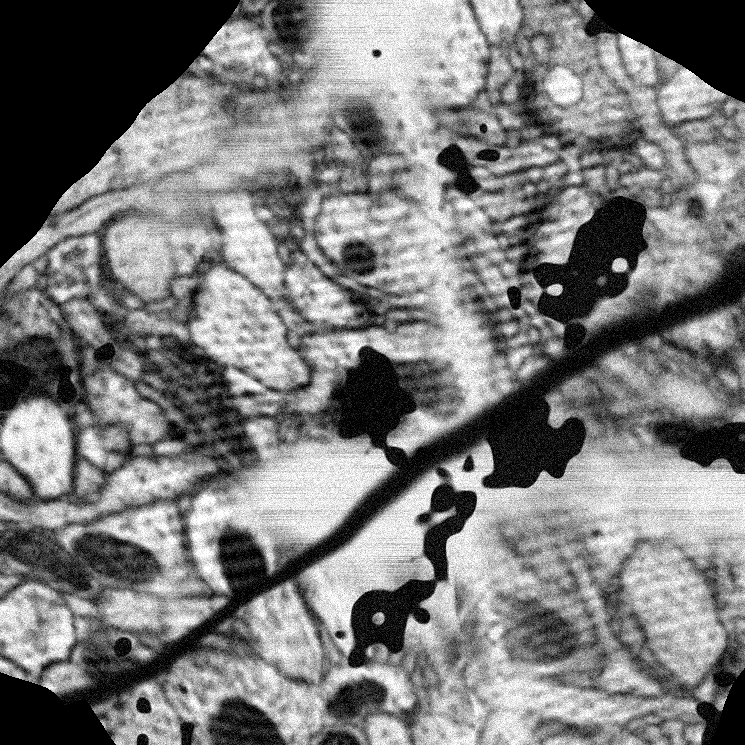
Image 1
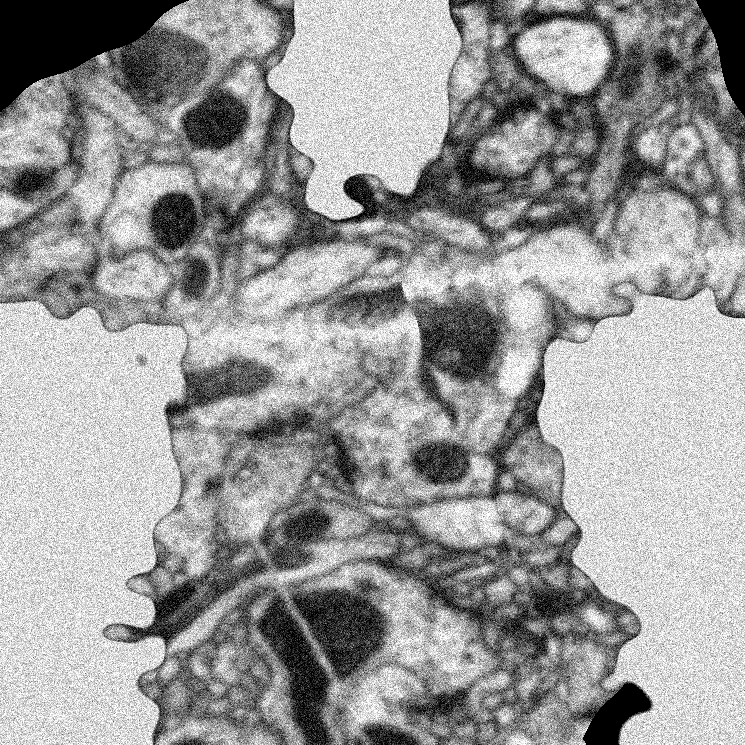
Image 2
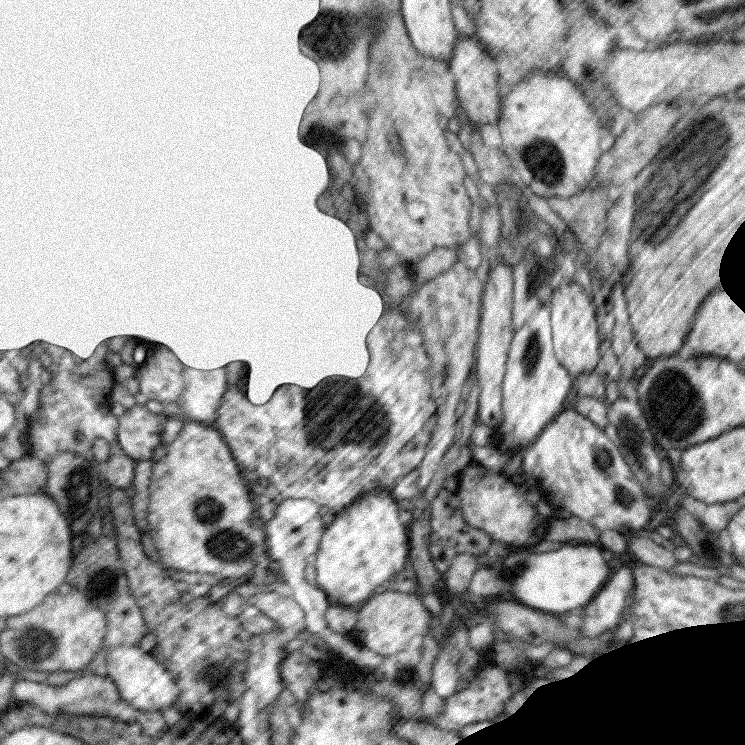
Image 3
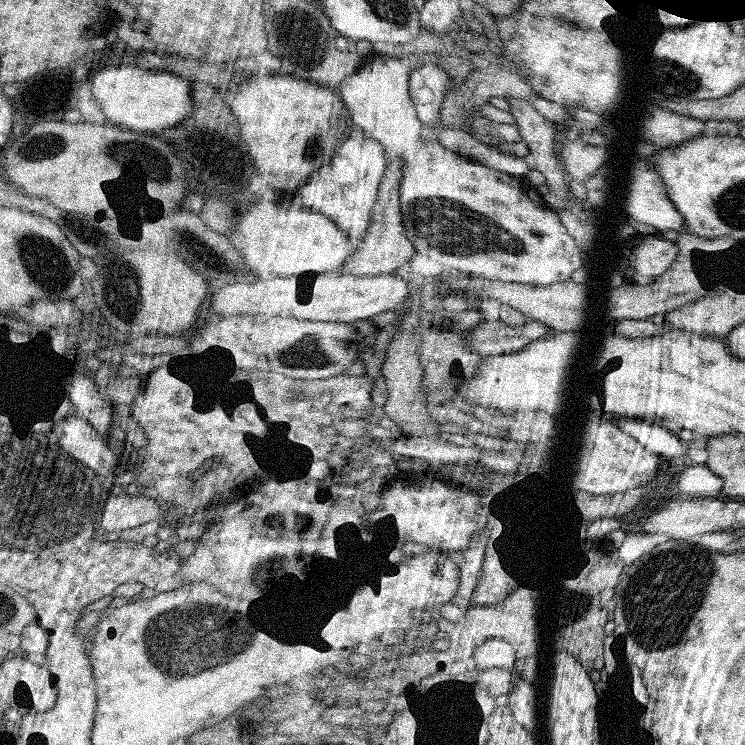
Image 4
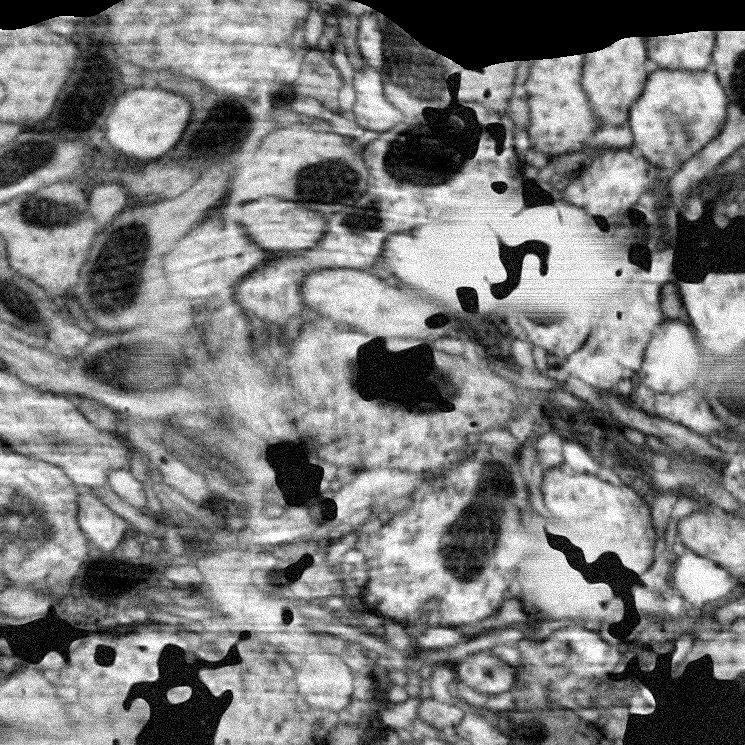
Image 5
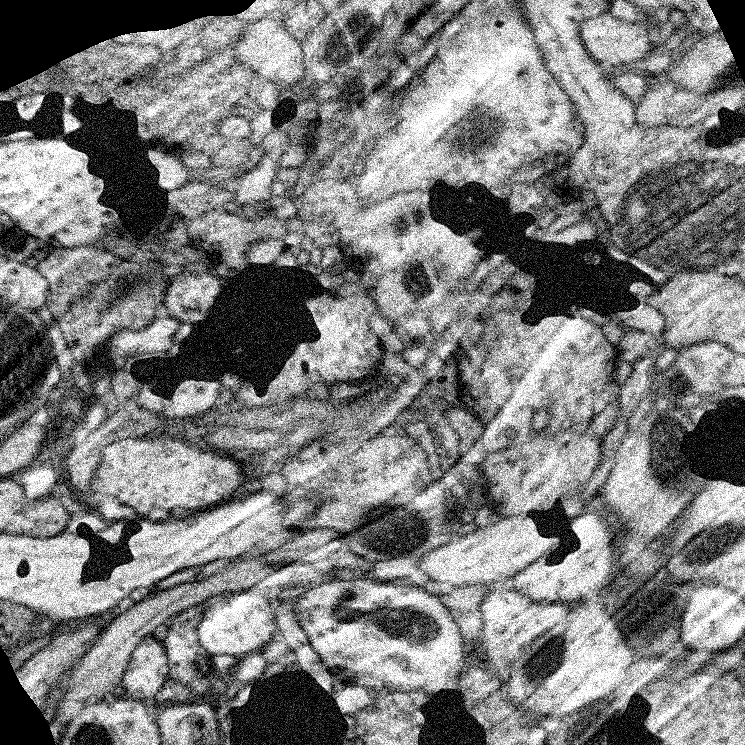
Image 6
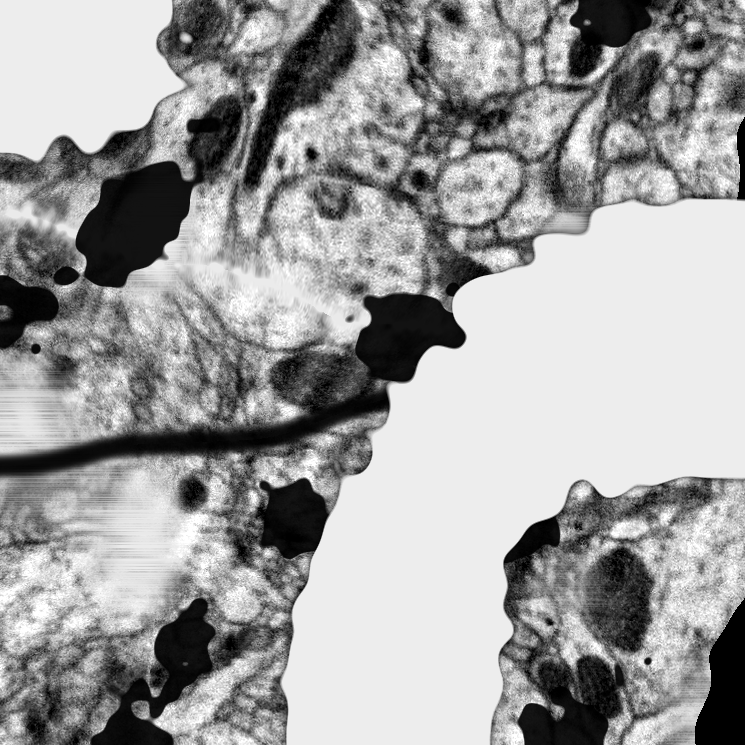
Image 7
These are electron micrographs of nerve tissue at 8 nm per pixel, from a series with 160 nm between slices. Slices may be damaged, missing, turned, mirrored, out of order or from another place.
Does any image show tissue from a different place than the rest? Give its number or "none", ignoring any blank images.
none

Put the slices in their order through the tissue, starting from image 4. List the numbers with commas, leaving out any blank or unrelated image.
4, 6, 7, 5, 1, 2, 3

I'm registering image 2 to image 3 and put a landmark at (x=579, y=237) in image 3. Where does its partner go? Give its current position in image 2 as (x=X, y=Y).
(x=233, y=168)

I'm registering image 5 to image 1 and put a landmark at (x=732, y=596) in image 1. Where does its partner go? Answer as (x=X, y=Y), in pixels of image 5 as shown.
(x=35, y=472)

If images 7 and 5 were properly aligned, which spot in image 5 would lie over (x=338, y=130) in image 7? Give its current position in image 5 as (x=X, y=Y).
(x=448, y=196)

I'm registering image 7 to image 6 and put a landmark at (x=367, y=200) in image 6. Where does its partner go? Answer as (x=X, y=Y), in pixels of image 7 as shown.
(x=197, y=575)

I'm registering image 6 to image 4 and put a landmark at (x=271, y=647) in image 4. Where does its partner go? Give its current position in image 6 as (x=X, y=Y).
(x=407, y=141)

